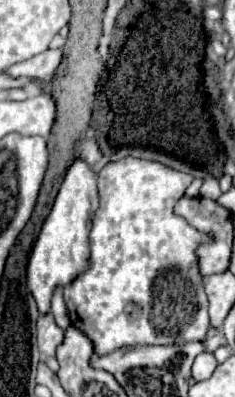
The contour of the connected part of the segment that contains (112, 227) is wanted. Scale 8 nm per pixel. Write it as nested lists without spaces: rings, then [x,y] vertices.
[[[126,156],[108,162],[98,172],[100,206],[90,230],[90,258],[88,270],[78,274],[64,286],[64,302],[72,326],[88,334],[98,354],[110,354],[122,346],[136,344],[188,344],[204,340],[210,330],[208,296],[204,292],[204,276],[200,274],[196,248],[202,242],[212,242],[212,236],[192,228],[182,216],[174,214],[176,202],[184,196],[194,178],[186,172],[174,170],[156,160]]]

